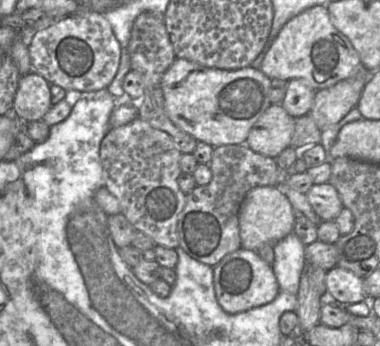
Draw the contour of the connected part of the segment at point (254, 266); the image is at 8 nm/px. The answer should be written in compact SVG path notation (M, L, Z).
M240 248L213 267L213 286L220 307L228 314L248 311L272 302L280 293L273 268L256 251Z

